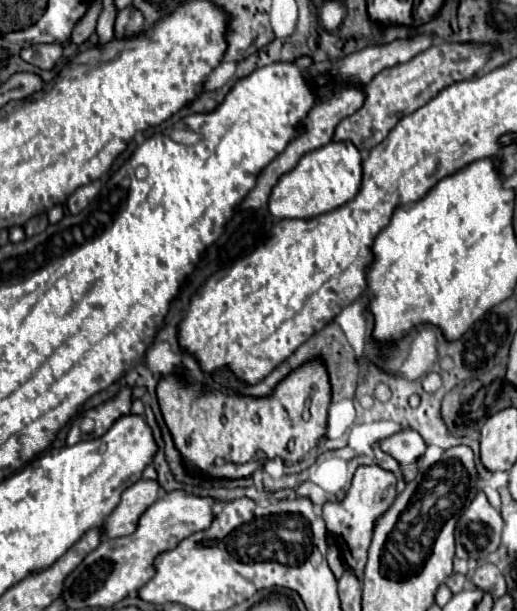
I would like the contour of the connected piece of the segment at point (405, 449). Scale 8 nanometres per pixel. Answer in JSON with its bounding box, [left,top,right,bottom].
[381,429,427,483]

